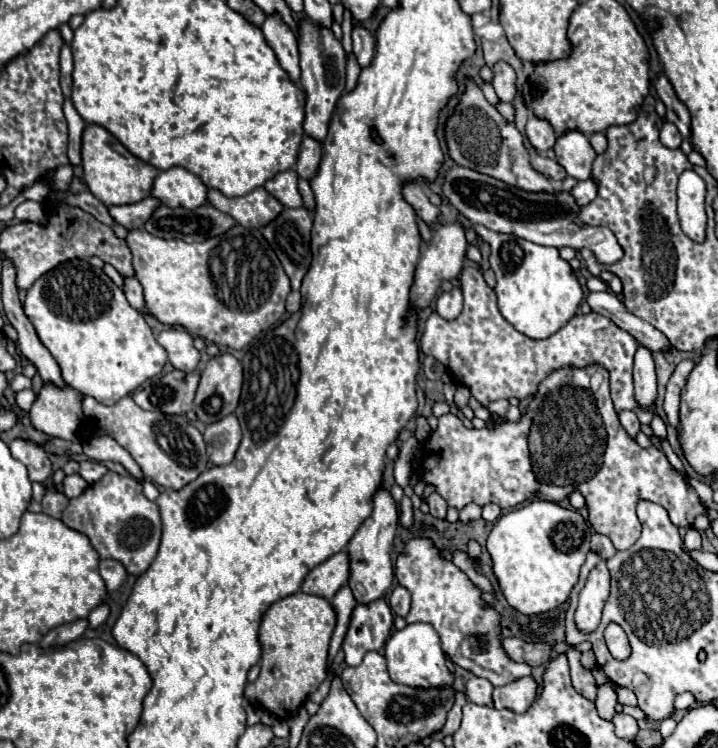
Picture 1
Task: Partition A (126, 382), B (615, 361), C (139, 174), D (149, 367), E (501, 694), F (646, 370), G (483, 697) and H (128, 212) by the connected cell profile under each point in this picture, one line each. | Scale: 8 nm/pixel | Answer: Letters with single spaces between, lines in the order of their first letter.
A D
B
C
E
F
G
H

